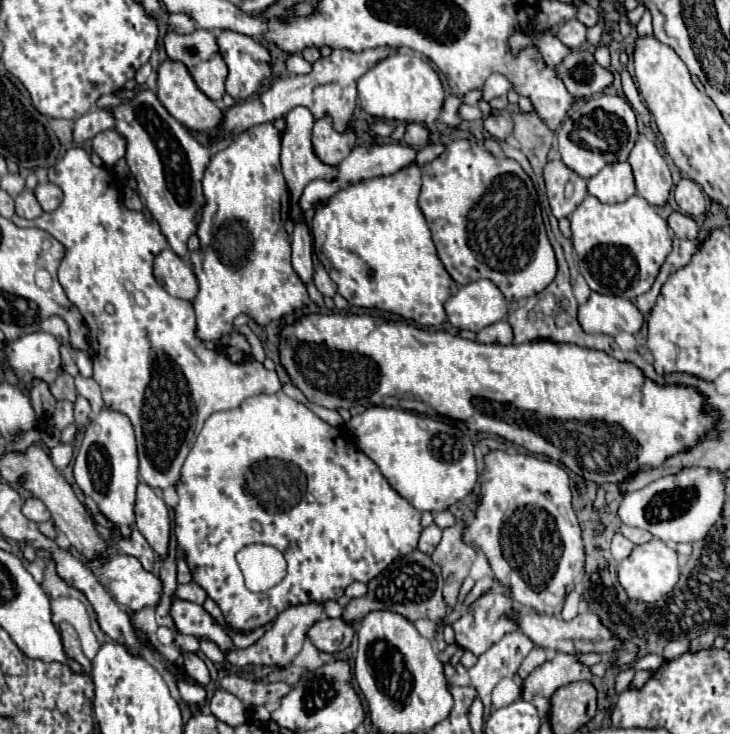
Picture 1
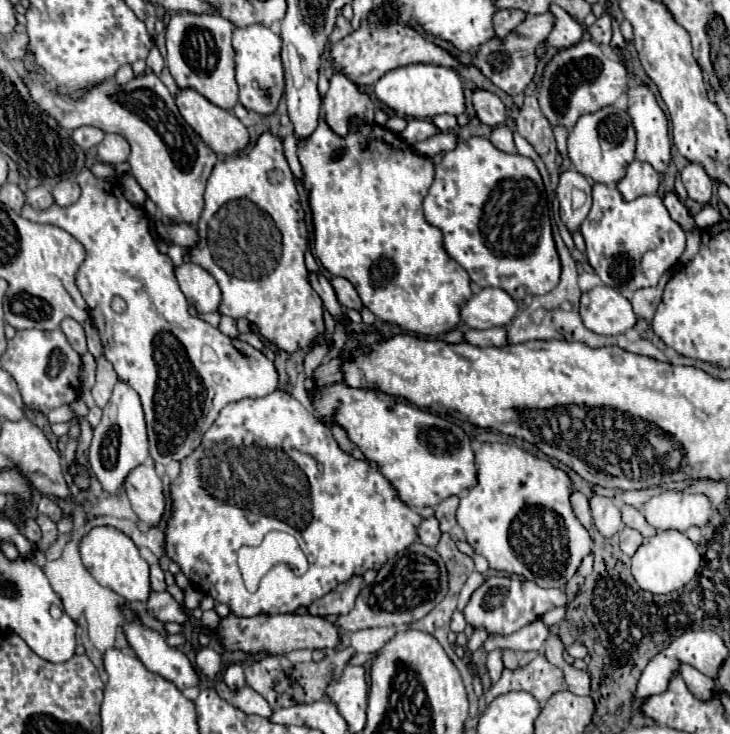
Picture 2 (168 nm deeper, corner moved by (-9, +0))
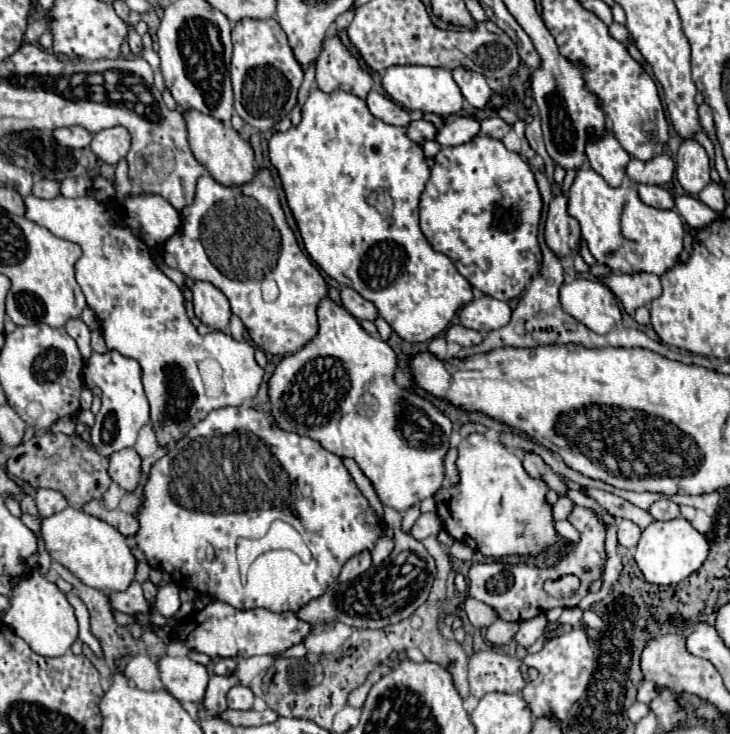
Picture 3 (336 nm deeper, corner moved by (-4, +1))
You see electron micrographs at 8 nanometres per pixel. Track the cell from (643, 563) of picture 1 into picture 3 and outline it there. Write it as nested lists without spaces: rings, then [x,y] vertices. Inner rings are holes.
[[[675,518],[667,522],[653,522],[649,524],[635,550],[635,560],[651,584],[677,584],[683,578],[687,578],[691,572],[695,572],[709,554],[709,540],[705,534],[697,532],[691,522],[685,518]]]

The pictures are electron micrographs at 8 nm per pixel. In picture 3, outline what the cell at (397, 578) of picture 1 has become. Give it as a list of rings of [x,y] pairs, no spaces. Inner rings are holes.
[[[385,506],[385,524],[387,528],[393,530],[395,538],[393,554],[383,564],[371,566],[367,572],[363,572],[363,576],[357,576],[347,584],[335,582],[325,590],[323,596],[299,608],[295,616],[299,616],[309,624],[317,624],[319,620],[329,624],[343,622],[353,628],[383,628],[405,620],[427,600],[431,584],[437,574],[435,560],[419,540],[401,530],[401,514],[397,510]]]

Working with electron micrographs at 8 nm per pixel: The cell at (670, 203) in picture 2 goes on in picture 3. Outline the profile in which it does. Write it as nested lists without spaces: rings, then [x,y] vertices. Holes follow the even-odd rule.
[[[637,184],[637,192],[639,192],[639,198],[653,208],[667,208],[667,210],[673,208],[673,196],[661,186]]]

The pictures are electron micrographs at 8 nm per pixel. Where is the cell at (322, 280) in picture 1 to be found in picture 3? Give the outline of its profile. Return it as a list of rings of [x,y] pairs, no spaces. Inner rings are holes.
[[[341,288],[341,302],[347,308],[347,312],[351,312],[357,320],[375,320],[379,316],[377,308],[369,300],[359,296],[353,288]]]

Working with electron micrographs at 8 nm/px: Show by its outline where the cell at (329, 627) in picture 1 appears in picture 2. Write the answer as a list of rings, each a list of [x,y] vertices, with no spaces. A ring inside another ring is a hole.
[[[228,615],[222,619],[218,627],[218,637],[226,645],[226,649],[232,651],[244,651],[244,653],[260,653],[266,651],[270,655],[276,653],[288,653],[292,649],[336,649],[340,645],[340,631],[334,623],[330,623],[324,617],[312,617],[312,615],[272,615],[272,617],[236,617]]]

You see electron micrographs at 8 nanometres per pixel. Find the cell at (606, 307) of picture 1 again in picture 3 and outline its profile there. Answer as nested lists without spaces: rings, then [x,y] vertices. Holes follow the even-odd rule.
[[[581,276],[573,282],[565,282],[559,290],[559,302],[567,314],[597,334],[607,334],[621,322],[617,300],[601,282]]]

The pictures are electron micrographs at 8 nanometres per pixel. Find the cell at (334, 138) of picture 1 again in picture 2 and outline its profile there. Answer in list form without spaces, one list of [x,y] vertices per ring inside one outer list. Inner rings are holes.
[[[334,73],[330,77],[330,89],[322,101],[324,121],[336,135],[348,135],[352,119],[364,119],[368,125],[374,123],[374,105],[352,81],[344,75]]]

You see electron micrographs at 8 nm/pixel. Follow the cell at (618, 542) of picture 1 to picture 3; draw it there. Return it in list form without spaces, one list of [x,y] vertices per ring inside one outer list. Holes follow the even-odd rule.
[[[619,520],[619,544],[625,548],[635,548],[641,536],[641,528],[631,520]]]

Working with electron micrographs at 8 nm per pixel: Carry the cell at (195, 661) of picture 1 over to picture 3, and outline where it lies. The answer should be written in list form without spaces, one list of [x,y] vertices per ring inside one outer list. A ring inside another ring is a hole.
[[[235,686],[229,694],[229,706],[233,710],[249,710],[253,706],[253,692],[247,688],[247,686]],[[235,698],[235,700],[233,700]]]

